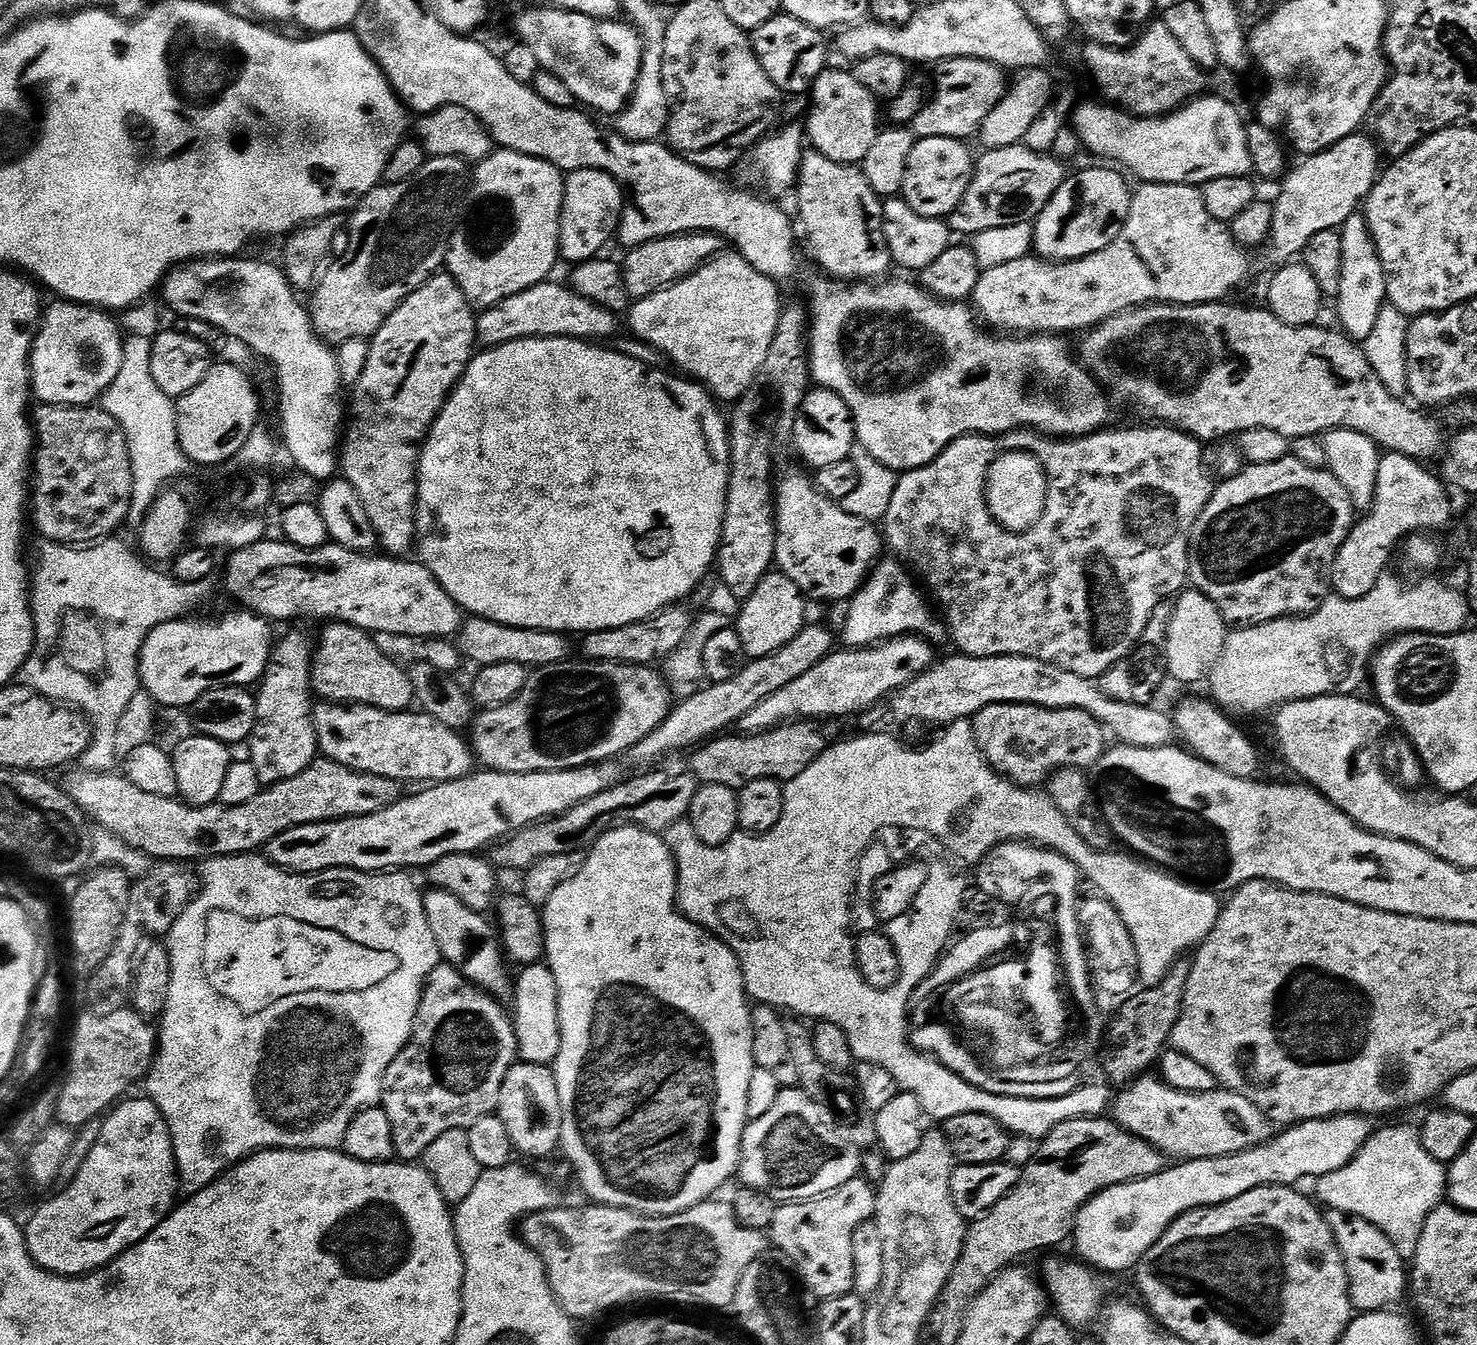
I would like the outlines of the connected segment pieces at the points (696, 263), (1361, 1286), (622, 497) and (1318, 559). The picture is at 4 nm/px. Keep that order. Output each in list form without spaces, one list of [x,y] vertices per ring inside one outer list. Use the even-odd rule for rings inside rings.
[[[684,232],[681,236],[663,236],[654,238],[637,248],[627,249],[628,257],[622,260],[624,289],[633,301],[646,298],[671,284],[677,284],[682,278],[694,274],[704,264],[725,251],[725,241],[713,232]]]
[[[1329,1211],[1326,1219],[1346,1268],[1348,1297],[1353,1309],[1360,1314],[1383,1312],[1396,1306],[1403,1296],[1405,1298],[1410,1284],[1406,1261],[1400,1257],[1398,1250],[1394,1250],[1386,1234],[1362,1218],[1345,1212]]]
[[[555,336],[555,337],[554,337],[554,338],[526,338],[526,339],[525,339],[525,340],[519,340],[519,341],[518,341],[518,342],[506,342],[506,343],[505,343],[505,344],[503,344],[503,345],[502,345],[502,346],[498,346],[498,347],[497,347],[497,348],[484,348],[484,349],[483,349],[483,351],[481,351],[481,353],[482,353],[482,354],[481,354],[481,356],[480,356],[480,353],[479,353],[479,354],[476,354],[476,355],[473,355],[473,357],[472,357],[472,361],[471,361],[471,362],[469,362],[469,363],[468,363],[468,368],[467,368],[467,370],[466,370],[466,371],[465,371],[465,372],[464,372],[464,376],[463,376],[463,377],[462,377],[462,379],[461,379],[461,380],[460,380],[460,381],[459,381],[459,382],[458,382],[458,383],[456,383],[456,389],[455,389],[455,390],[453,390],[453,392],[452,392],[452,393],[451,393],[451,394],[449,394],[449,395],[448,395],[448,401],[446,401],[446,402],[445,402],[445,404],[444,404],[444,409],[442,409],[442,411],[441,411],[441,412],[440,412],[440,413],[439,413],[439,414],[438,414],[438,418],[437,418],[437,419],[436,419],[436,421],[434,421],[434,423],[433,423],[433,424],[432,424],[432,428],[431,428],[431,429],[430,429],[430,430],[429,430],[429,432],[428,432],[428,439],[427,439],[427,440],[425,440],[425,441],[424,441],[424,443],[423,443],[423,445],[422,445],[422,447],[421,447],[421,450],[420,450],[420,463],[419,463],[419,465],[418,465],[418,471],[417,471],[417,473],[416,473],[416,542],[415,542],[415,545],[414,545],[414,548],[415,548],[415,551],[416,551],[416,552],[417,552],[417,553],[418,553],[418,552],[419,552],[419,551],[420,551],[420,556],[419,556],[419,555],[418,555],[418,560],[419,560],[419,563],[421,563],[421,564],[424,564],[424,565],[425,565],[425,566],[426,566],[426,567],[427,567],[427,568],[428,568],[428,569],[429,569],[429,570],[430,570],[430,574],[434,574],[434,578],[438,578],[438,582],[439,582],[439,583],[440,583],[440,584],[441,584],[441,585],[442,585],[442,587],[444,587],[444,589],[445,589],[445,590],[446,590],[446,594],[450,594],[450,598],[454,598],[454,602],[455,602],[455,603],[456,603],[456,605],[458,605],[458,606],[459,606],[459,607],[460,607],[460,608],[461,608],[461,610],[463,610],[463,611],[464,611],[464,612],[465,612],[465,613],[468,613],[468,614],[471,614],[471,615],[472,615],[472,616],[481,616],[481,617],[482,617],[482,618],[486,618],[486,619],[487,619],[487,620],[493,620],[493,621],[494,621],[494,622],[498,622],[498,623],[499,623],[499,624],[505,624],[505,625],[506,625],[506,626],[514,626],[514,627],[515,627],[515,628],[537,628],[537,629],[538,629],[538,630],[546,630],[546,631],[547,631],[547,632],[562,632],[562,633],[565,633],[565,634],[573,634],[573,633],[572,633],[572,632],[580,632],[580,633],[579,633],[579,634],[587,634],[587,633],[590,633],[590,632],[601,632],[601,631],[602,631],[602,630],[614,630],[614,629],[615,629],[615,628],[617,628],[617,627],[618,627],[618,626],[630,626],[630,625],[631,625],[631,624],[633,624],[633,623],[634,623],[634,622],[642,622],[642,621],[643,621],[643,620],[645,620],[645,619],[646,619],[646,618],[650,618],[650,617],[651,617],[651,616],[653,616],[653,615],[654,615],[654,614],[658,614],[658,613],[659,613],[659,612],[660,612],[660,611],[661,611],[661,610],[662,610],[662,609],[663,609],[663,608],[670,608],[670,607],[673,607],[673,606],[676,606],[676,605],[679,605],[679,604],[680,604],[680,603],[681,603],[681,602],[684,602],[684,599],[686,599],[686,598],[687,598],[687,596],[688,596],[688,595],[690,595],[690,594],[691,594],[691,592],[692,592],[692,591],[694,591],[694,590],[695,590],[695,588],[696,588],[696,587],[698,587],[698,586],[699,586],[699,584],[700,584],[700,583],[702,583],[702,582],[703,582],[703,580],[704,580],[704,575],[706,575],[706,574],[707,574],[707,572],[708,572],[708,568],[709,568],[709,572],[710,572],[710,569],[711,569],[711,568],[712,568],[712,567],[713,567],[713,565],[715,565],[715,562],[716,562],[716,551],[717,551],[717,550],[719,550],[719,548],[720,548],[720,535],[721,535],[721,534],[722,534],[722,526],[723,526],[723,525],[724,525],[724,507],[725,507],[725,506],[726,506],[726,494],[727,494],[727,493],[728,493],[728,466],[729,466],[729,463],[730,463],[730,461],[729,461],[729,458],[728,458],[728,433],[729,433],[729,431],[730,431],[730,428],[729,428],[729,425],[728,425],[728,424],[727,424],[727,423],[726,423],[726,420],[725,420],[725,417],[724,417],[724,420],[723,420],[723,418],[722,418],[722,417],[720,417],[720,412],[719,412],[719,410],[718,410],[718,409],[716,409],[716,407],[718,407],[718,404],[717,404],[717,401],[716,401],[716,400],[715,400],[715,399],[713,399],[713,397],[712,397],[712,396],[711,396],[711,395],[709,395],[709,393],[708,393],[708,392],[707,392],[707,391],[705,391],[705,389],[704,389],[704,388],[703,388],[703,387],[701,387],[701,385],[699,385],[699,384],[697,384],[697,383],[695,383],[695,382],[693,382],[693,381],[692,381],[692,380],[691,380],[691,379],[688,379],[688,378],[681,378],[681,377],[680,377],[680,376],[679,376],[679,375],[676,375],[676,374],[673,374],[673,373],[672,373],[672,372],[671,372],[671,371],[668,371],[668,370],[661,370],[661,369],[658,369],[658,368],[648,368],[648,367],[647,367],[647,366],[646,366],[646,365],[644,365],[644,364],[643,364],[643,363],[642,363],[642,362],[634,362],[634,358],[626,358],[626,357],[625,357],[625,356],[623,356],[623,355],[622,355],[622,354],[618,354],[618,353],[617,353],[617,352],[615,352],[615,351],[614,351],[614,350],[613,350],[613,349],[612,349],[612,348],[611,348],[611,347],[608,347],[608,346],[597,346],[597,345],[596,345],[596,344],[595,344],[595,343],[592,343],[592,342],[585,342],[585,341],[583,341],[583,340],[571,340],[571,339],[570,339],[570,338],[558,338],[558,337],[557,337],[557,336]]]
[[[1292,455],[1269,464],[1248,464],[1236,476],[1215,485],[1213,494],[1206,502],[1202,514],[1198,514],[1198,518],[1193,522],[1188,532],[1188,579],[1195,591],[1206,594],[1206,598],[1210,598],[1214,606],[1218,606],[1224,623],[1228,626],[1265,624],[1271,620],[1280,620],[1283,616],[1306,616],[1310,612],[1315,612],[1320,607],[1320,601],[1325,599],[1326,577],[1329,575],[1342,542],[1346,542],[1353,523],[1354,509],[1342,482],[1338,482],[1338,478],[1334,478],[1331,472],[1324,468],[1311,468],[1296,460]]]

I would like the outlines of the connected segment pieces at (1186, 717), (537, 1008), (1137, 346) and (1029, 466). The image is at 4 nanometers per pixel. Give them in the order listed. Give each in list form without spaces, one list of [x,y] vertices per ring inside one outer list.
[[[1211,699],[1184,700],[1174,711],[1174,723],[1179,739],[1186,745],[1187,751],[1210,766],[1230,774],[1230,778],[1243,780],[1257,779],[1260,772],[1260,756],[1248,736],[1235,724],[1233,717],[1225,709],[1217,706]]]
[[[544,962],[521,967],[519,972],[514,980],[514,995],[510,1001],[510,1015],[516,1031],[516,1050],[519,1059],[526,1064],[555,1065],[562,1046],[558,982],[551,968]]]
[[[1213,302],[1211,304],[1141,304],[1135,308],[1127,308],[1125,312],[1114,314],[1106,318],[1095,328],[1085,331],[1078,348],[1078,360],[1085,364],[1098,379],[1104,384],[1109,384],[1116,391],[1117,405],[1129,404],[1132,408],[1137,408],[1144,416],[1149,416],[1149,421],[1159,422],[1169,428],[1178,428],[1188,436],[1193,436],[1195,440],[1209,442],[1208,440],[1223,441],[1225,438],[1235,437],[1246,431],[1270,430],[1284,435],[1289,441],[1300,439],[1303,436],[1319,437],[1326,432],[1332,432],[1336,428],[1354,430],[1358,434],[1366,434],[1376,447],[1384,452],[1397,452],[1403,456],[1410,457],[1411,460],[1421,462],[1435,461],[1443,453],[1446,447],[1446,435],[1440,429],[1440,424],[1436,420],[1431,420],[1419,407],[1411,403],[1403,404],[1396,396],[1391,396],[1389,385],[1376,377],[1372,367],[1368,365],[1368,360],[1364,357],[1363,351],[1347,336],[1339,331],[1331,332],[1328,328],[1321,326],[1309,326],[1307,328],[1295,328],[1289,324],[1284,324],[1273,312],[1260,308],[1235,308],[1232,302]]]
[[[1006,450],[1006,454],[994,457],[994,464],[985,480],[985,507],[989,517],[1008,532],[1024,532],[1041,517],[1048,493],[1048,480],[1044,468],[1036,457],[1016,454],[1016,450]]]

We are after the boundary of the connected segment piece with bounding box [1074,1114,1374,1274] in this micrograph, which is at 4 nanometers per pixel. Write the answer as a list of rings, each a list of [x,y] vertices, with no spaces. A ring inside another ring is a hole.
[[[1363,1114],[1331,1116],[1325,1120],[1302,1122],[1285,1127],[1281,1131],[1284,1132],[1281,1136],[1273,1135],[1264,1143],[1255,1144],[1253,1148],[1241,1152],[1218,1158],[1176,1162],[1163,1168],[1157,1176],[1110,1186],[1080,1207],[1074,1229],[1077,1252],[1075,1255],[1089,1268],[1101,1274],[1124,1272],[1127,1268],[1128,1271],[1135,1269],[1136,1263],[1146,1254],[1146,1250],[1150,1250],[1150,1246],[1154,1246],[1154,1242],[1158,1242],[1162,1234],[1166,1234],[1166,1230],[1179,1216],[1185,1216],[1193,1208],[1218,1206],[1222,1202],[1230,1202],[1230,1198],[1242,1198],[1242,1194],[1250,1194],[1250,1190],[1270,1186],[1279,1188],[1296,1186],[1299,1185],[1299,1180],[1311,1181],[1326,1174],[1334,1174],[1334,1170],[1342,1170],[1342,1166],[1350,1163],[1359,1154],[1361,1146],[1371,1138],[1374,1131],[1372,1124],[1374,1124],[1373,1117]]]

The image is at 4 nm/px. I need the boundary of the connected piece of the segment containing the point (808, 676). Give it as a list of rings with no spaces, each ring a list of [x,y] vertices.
[[[913,634],[881,640],[870,648],[833,650],[822,662],[818,662],[818,666],[806,670],[802,678],[794,678],[790,686],[782,686],[782,690],[770,694],[770,698],[762,698],[754,710],[749,710],[740,719],[739,731],[751,734],[797,720],[819,721],[828,718],[824,716],[859,714],[925,672],[934,663],[932,648],[933,645],[923,636]]]

